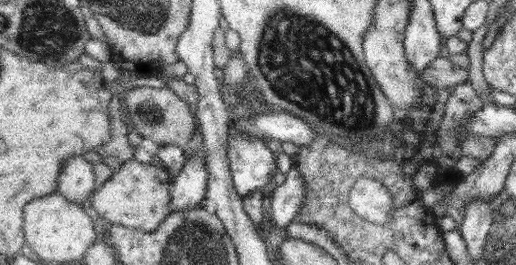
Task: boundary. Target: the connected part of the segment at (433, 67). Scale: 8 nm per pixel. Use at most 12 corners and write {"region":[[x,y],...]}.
{"region":[[439,55],[421,81],[447,89],[466,82],[469,68]]}

